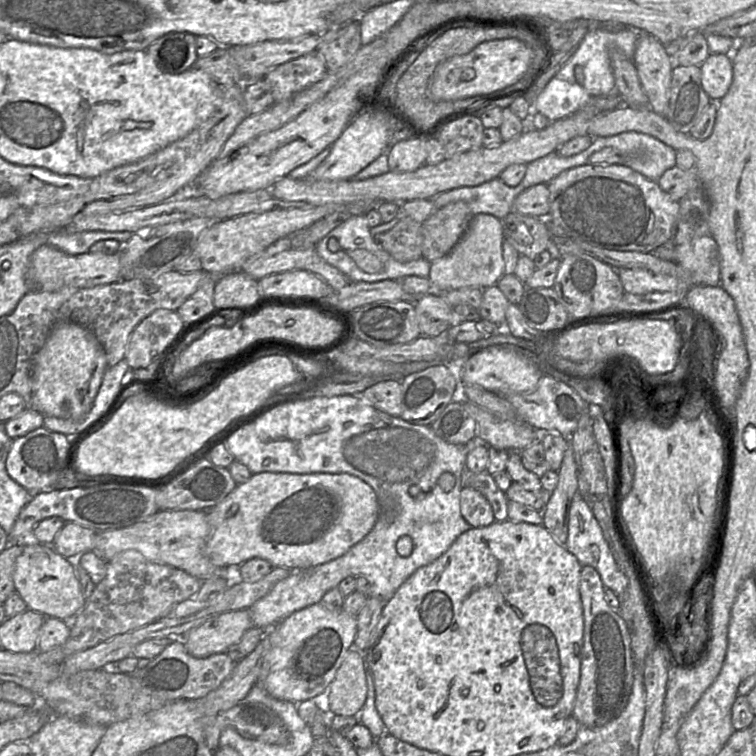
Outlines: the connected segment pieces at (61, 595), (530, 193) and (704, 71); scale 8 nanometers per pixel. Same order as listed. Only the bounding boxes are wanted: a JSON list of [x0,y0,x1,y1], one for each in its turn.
[[13,540,86,621],[511,183,550,218],[700,53,733,102]]

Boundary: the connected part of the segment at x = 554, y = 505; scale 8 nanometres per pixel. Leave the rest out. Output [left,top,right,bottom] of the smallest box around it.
[543,440,578,545]

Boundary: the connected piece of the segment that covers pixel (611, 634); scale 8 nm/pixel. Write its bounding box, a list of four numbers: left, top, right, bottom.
[572,566,635,727]

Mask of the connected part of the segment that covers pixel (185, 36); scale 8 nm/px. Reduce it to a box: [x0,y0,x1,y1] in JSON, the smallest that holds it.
[146,32,198,74]

